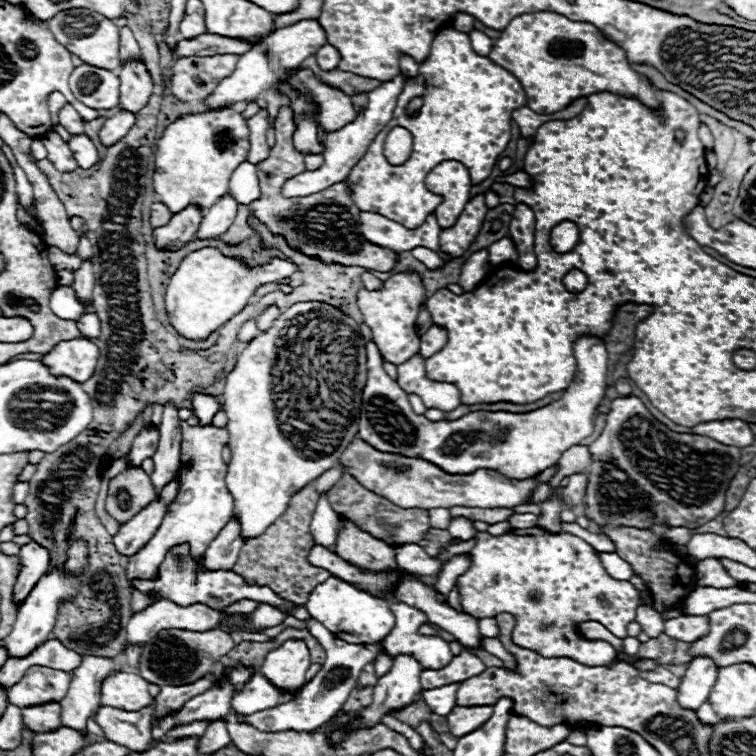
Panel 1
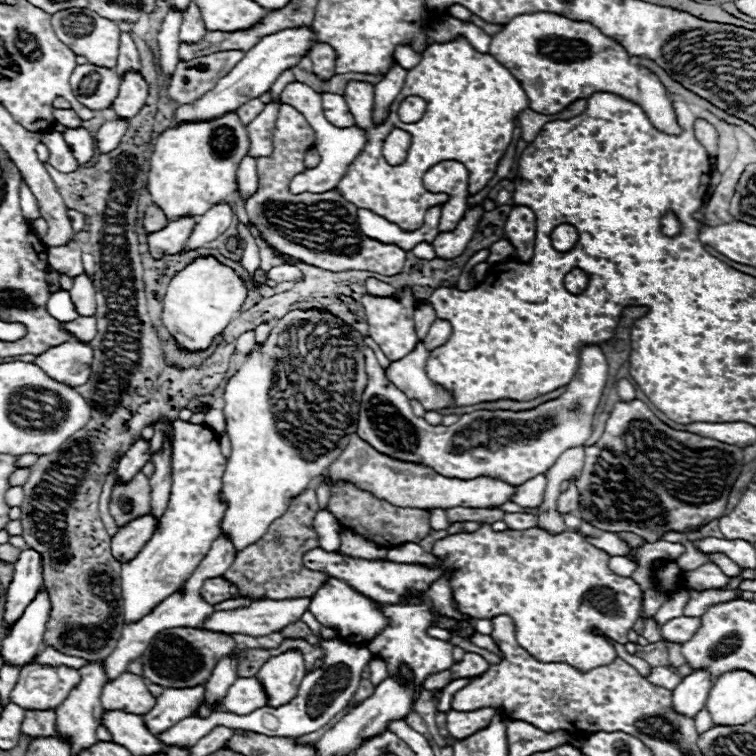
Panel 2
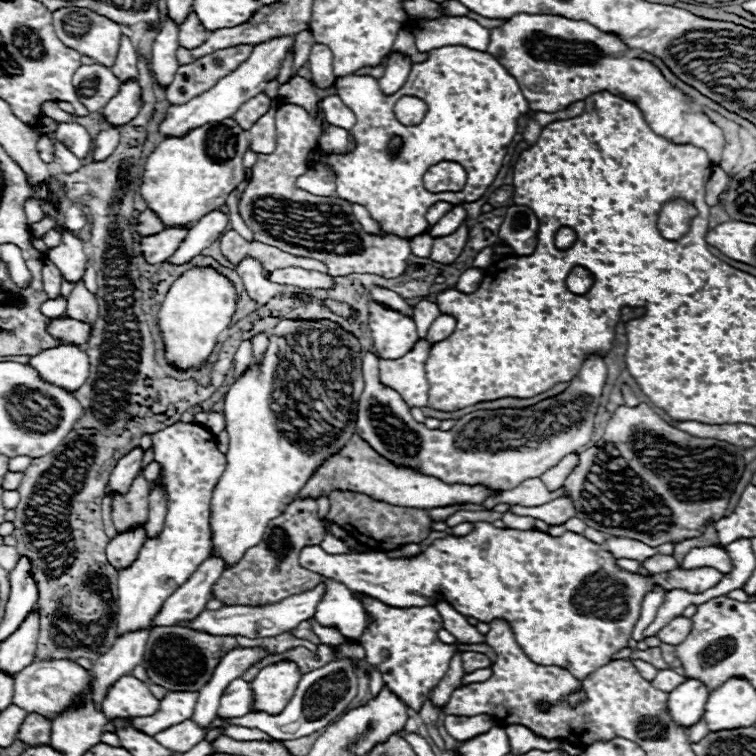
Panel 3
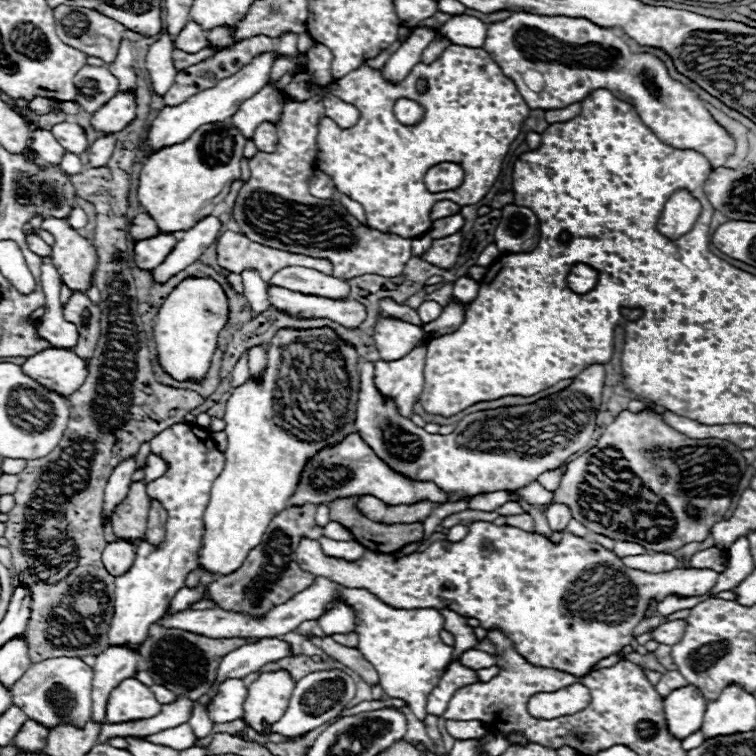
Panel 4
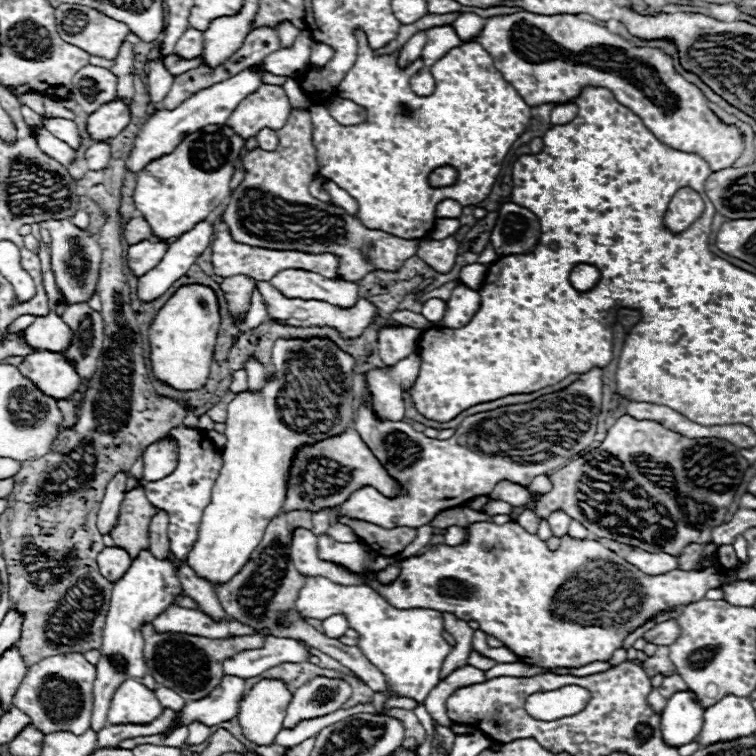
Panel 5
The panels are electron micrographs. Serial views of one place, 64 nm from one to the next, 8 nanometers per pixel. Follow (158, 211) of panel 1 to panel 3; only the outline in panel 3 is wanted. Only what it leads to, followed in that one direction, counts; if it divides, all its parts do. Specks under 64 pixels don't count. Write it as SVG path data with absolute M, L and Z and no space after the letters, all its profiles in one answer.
M146 208L146 210L138 216L136 230L140 232L140 236L152 236L152 234L164 230L164 222L162 222L150 208Z

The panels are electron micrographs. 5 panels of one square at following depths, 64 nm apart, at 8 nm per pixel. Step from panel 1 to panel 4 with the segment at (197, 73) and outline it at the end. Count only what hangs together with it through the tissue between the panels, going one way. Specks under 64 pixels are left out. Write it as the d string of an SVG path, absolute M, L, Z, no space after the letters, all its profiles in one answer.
M254 36L254 38L246 40L246 46L244 46L244 40L242 40L242 42L238 42L236 46L228 48L228 50L220 50L220 52L216 52L214 56L206 58L204 62L198 62L196 66L188 66L188 70L180 70L180 72L176 74L174 84L172 84L170 90L164 94L166 106L176 106L176 104L188 100L188 98L194 96L194 94L198 94L198 92L202 92L202 90L206 90L206 88L212 88L218 80L236 74L236 70L240 70L240 66L248 64L254 56L258 56L258 54L262 54L262 52L266 52L266 50L274 50L274 48L276 48L276 44L274 44L272 38L268 38L268 36Z

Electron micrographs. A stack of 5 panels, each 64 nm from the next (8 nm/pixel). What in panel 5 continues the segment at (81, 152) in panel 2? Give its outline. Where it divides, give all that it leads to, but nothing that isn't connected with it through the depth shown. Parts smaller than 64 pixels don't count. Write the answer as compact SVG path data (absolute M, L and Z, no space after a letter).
M52 118L52 120L44 120L42 126L56 134L56 138L60 138L62 142L66 142L70 148L78 150L80 148L80 134L78 134L78 126L72 120L64 120L64 118Z

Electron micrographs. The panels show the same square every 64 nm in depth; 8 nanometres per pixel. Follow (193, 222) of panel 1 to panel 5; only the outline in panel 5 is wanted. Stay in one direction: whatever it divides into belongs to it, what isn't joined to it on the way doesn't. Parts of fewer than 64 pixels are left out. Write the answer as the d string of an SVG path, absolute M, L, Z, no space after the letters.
M144 240L132 244L128 248L128 266L134 270L136 276L142 276L164 258L166 250L168 250L168 242L162 240Z

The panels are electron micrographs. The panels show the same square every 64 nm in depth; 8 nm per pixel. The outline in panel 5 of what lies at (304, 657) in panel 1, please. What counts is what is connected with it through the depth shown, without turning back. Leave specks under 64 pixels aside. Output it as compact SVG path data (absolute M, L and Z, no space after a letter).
M260 680L240 704L240 726L248 740L258 746L272 744L282 728L286 708L292 700L288 686L282 680Z

